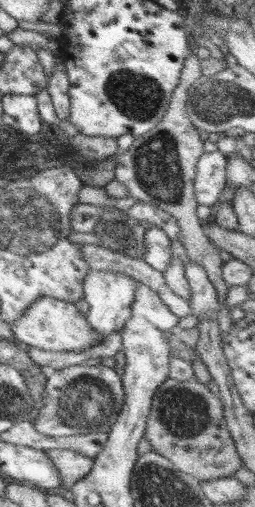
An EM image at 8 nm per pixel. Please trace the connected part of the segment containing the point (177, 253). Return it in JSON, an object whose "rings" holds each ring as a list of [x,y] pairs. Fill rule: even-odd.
{"rings":[[[178,240],[171,241],[171,261],[167,265],[167,269],[162,272],[165,285],[177,296],[188,300],[190,289],[187,277],[185,276],[185,266],[190,262],[185,248],[181,246]]]}

